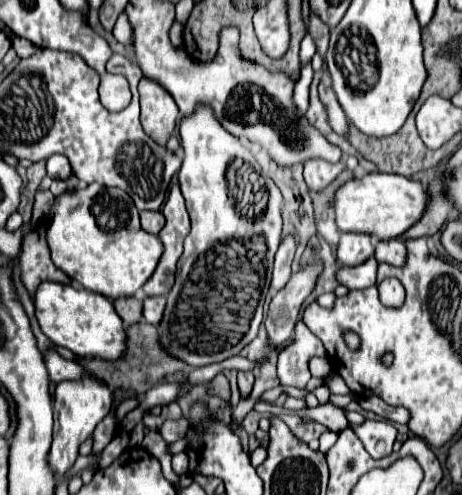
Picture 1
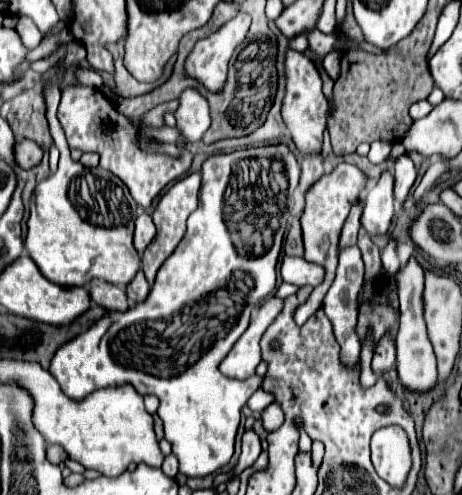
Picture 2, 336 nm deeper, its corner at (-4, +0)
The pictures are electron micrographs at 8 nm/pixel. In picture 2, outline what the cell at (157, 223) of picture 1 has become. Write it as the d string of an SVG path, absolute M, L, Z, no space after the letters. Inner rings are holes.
M140 215L136 219L136 233L134 233L134 247L142 253L148 243L154 239L154 233L156 233L156 227L154 227L154 221L150 215Z

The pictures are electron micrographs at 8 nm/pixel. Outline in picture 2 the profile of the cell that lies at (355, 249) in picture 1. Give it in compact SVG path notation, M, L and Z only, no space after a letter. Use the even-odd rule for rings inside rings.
M386 171L378 179L378 183L368 189L364 197L364 211L360 223L370 237L384 235L392 223L392 215L394 215L392 185L394 185L394 175Z

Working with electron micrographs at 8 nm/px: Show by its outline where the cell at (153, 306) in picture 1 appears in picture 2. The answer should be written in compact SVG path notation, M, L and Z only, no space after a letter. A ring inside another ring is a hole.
M142 271L134 277L134 281L130 281L130 285L126 287L126 293L128 293L130 305L146 301L146 297L150 295L150 285L148 285L148 281L146 281L146 277L144 277Z

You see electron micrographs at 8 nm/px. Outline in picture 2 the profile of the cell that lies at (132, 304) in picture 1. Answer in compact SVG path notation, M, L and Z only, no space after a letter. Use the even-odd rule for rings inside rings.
M92 281L88 285L88 291L92 301L108 311L126 311L130 307L126 291L116 285L106 285L106 281Z

